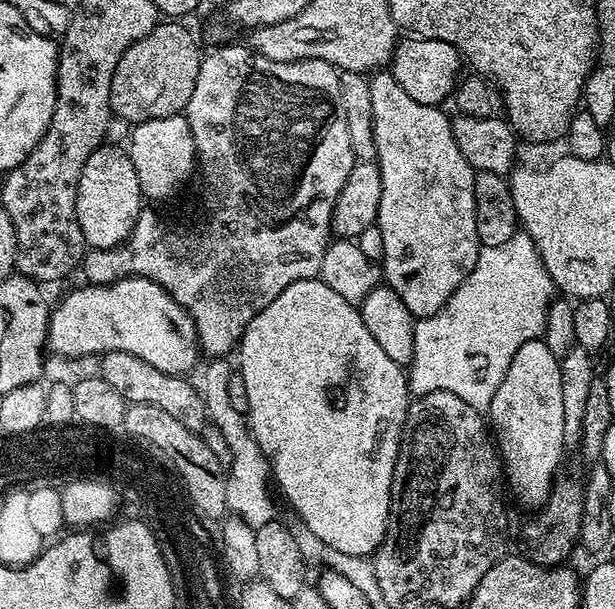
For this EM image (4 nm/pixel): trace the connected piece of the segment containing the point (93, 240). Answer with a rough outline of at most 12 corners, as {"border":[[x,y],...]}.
{"border":[[99,145],[82,167],[76,218],[88,249],[132,233],[142,194],[127,148]]}

